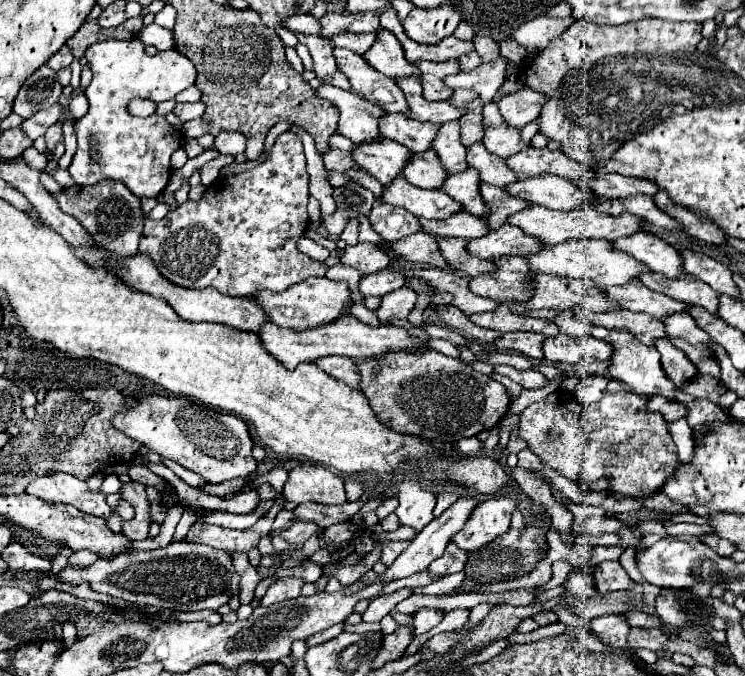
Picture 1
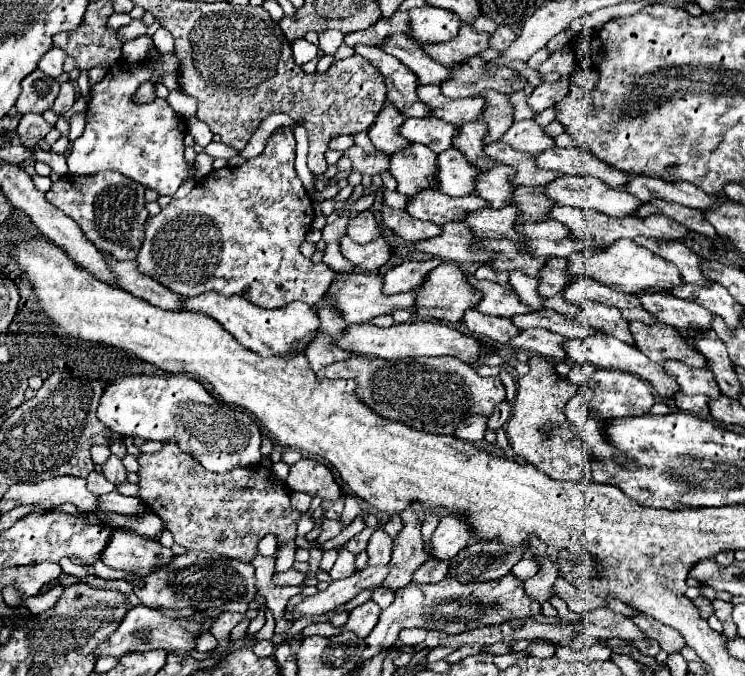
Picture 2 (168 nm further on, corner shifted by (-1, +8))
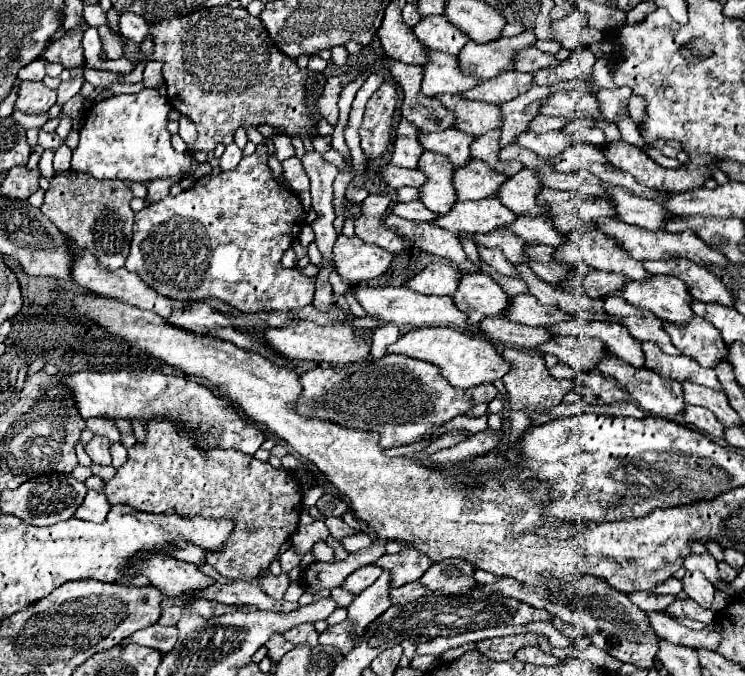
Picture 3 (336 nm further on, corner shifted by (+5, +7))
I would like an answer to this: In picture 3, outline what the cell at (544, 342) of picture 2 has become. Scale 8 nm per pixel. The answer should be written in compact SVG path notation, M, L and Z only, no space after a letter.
M555 336L537 350L541 354L555 354L563 364L569 364L577 372L595 370L599 360L607 356L605 344L599 338L589 336Z

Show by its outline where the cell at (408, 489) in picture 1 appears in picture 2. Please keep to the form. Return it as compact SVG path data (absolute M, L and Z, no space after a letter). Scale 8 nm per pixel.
M409 503L409 507L401 511L401 521L403 521L403 529L393 539L393 559L391 559L391 563L397 567L391 569L391 573L383 583L391 591L397 591L407 583L411 583L417 567L427 561L427 555L423 551L417 503Z

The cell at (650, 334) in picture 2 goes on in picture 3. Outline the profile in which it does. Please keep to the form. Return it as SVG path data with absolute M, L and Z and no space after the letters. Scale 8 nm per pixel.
M651 342L643 344L643 352L647 358L647 368L651 368L651 370L655 370L655 372L659 372L671 380L677 380L677 382L695 382L695 384L723 392L723 386L719 384L715 370L699 368L699 364L695 364L695 360L691 360L683 354L681 356L663 354Z

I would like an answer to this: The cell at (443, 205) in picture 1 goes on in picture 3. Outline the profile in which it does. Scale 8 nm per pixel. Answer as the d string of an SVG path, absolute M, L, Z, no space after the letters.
M485 198L477 202L457 202L449 214L441 214L431 224L453 232L467 234L487 234L491 230L513 224L515 212L505 208L497 198Z

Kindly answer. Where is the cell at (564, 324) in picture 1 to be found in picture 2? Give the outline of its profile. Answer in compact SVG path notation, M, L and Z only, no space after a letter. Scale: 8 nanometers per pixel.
M513 271L513 273L509 273L509 279L511 279L511 285L513 285L513 289L519 293L519 299L521 299L523 303L529 303L529 305L533 307L533 311L545 309L545 305L543 305L545 299L543 299L541 295L537 295L537 291L535 291L537 281L535 281L533 277L523 275L521 271L519 271L519 273Z

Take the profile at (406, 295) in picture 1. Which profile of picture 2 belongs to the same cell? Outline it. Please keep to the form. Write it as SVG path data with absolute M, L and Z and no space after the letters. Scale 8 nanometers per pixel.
M441 263L433 271L429 271L421 289L417 287L417 291L413 293L417 295L417 307L413 307L415 317L431 317L445 323L461 321L465 309L475 307L475 303L479 301L479 295L473 293L471 285L465 281L465 273L455 263Z

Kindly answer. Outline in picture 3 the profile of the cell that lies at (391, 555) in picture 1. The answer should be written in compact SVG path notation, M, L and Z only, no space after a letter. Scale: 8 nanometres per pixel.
M369 564L365 568L359 568L355 570L351 576L347 576L347 580L341 584L341 588L349 590L353 596L361 594L365 588L369 588L379 576L381 576L383 570L379 570L375 564Z

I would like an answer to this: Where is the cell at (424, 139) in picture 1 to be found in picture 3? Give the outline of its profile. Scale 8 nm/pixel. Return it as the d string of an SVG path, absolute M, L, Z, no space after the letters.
M449 128L443 132L435 132L435 134L421 134L419 140L429 152L445 154L451 160L451 164L463 166L463 164L469 164L471 160L469 146L475 140L475 136L465 134L457 128Z

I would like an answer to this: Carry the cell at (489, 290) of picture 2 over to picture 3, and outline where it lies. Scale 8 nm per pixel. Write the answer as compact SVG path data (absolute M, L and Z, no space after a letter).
M519 294L511 300L507 318L519 324L527 324L527 326L549 326L563 320L573 320L575 316L561 312L555 306L539 304L539 300L535 300L535 296L531 294Z

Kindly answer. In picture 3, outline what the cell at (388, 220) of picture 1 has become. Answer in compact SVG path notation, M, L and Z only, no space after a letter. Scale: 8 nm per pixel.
M395 214L387 216L387 226L397 230L401 236L409 238L421 250L453 262L459 272L463 272L463 274L479 272L479 266L467 260L467 256L465 256L465 252L461 248L461 242L455 238L455 234L447 232L445 228L437 228L437 226L433 226L429 222L403 220L403 218L395 216Z

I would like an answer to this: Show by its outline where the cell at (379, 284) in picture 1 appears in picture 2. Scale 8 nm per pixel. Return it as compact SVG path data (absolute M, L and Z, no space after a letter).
M433 259L433 261L423 261L423 263L417 263L417 261L405 261L397 267L393 267L391 271L385 273L383 277L383 291L393 295L393 293L401 293L401 291L413 291L417 289L425 275L435 269L437 265L441 263L441 259Z

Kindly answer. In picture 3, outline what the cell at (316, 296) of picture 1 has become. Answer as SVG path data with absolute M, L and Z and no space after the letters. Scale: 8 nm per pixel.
M387 286L387 288L355 288L355 296L359 304L365 308L367 314L377 316L379 320L391 320L399 328L423 328L423 326L451 326L451 328L465 328L471 332L479 332L477 326L467 324L467 314L461 312L451 296L425 296L419 292L413 292L411 288L399 286Z

